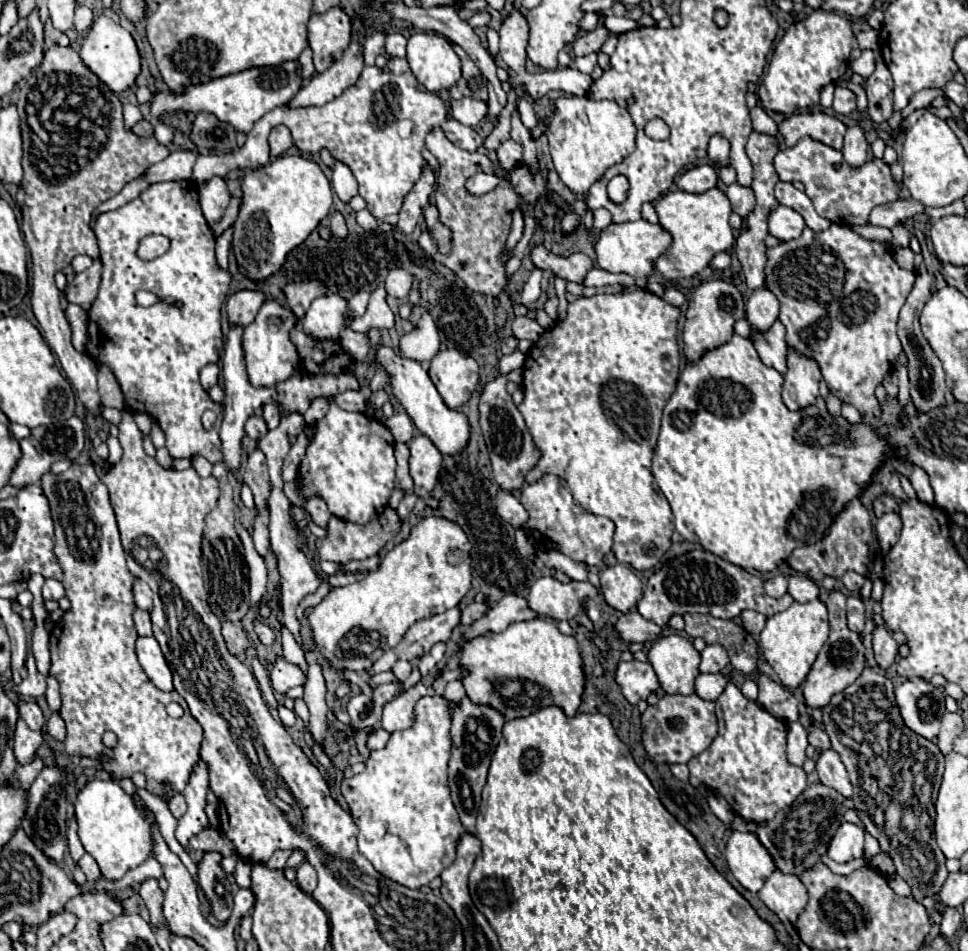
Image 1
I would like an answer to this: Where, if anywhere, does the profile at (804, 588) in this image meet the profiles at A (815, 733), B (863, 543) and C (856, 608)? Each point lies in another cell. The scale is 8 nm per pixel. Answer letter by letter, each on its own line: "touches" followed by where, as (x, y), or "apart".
A: apart
B: touches (806, 575)
C: apart

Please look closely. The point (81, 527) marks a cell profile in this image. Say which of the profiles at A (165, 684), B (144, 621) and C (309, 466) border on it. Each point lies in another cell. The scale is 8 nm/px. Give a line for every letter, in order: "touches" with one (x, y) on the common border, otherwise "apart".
A: touches (146, 673)
B: touches (134, 623)
C: apart

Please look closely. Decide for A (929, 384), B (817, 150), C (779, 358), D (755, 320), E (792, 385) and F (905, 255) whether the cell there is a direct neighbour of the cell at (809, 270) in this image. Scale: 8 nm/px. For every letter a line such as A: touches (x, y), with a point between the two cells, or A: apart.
A: touches (900, 310)
B: touches (841, 223)
C: touches (785, 330)
D: touches (775, 296)
E: touches (808, 357)
F: touches (898, 264)

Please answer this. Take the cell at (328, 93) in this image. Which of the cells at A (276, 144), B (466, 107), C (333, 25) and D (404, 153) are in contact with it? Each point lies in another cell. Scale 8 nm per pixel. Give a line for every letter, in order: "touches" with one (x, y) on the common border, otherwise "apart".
A: apart
B: apart
C: touches (336, 60)
D: touches (331, 99)

